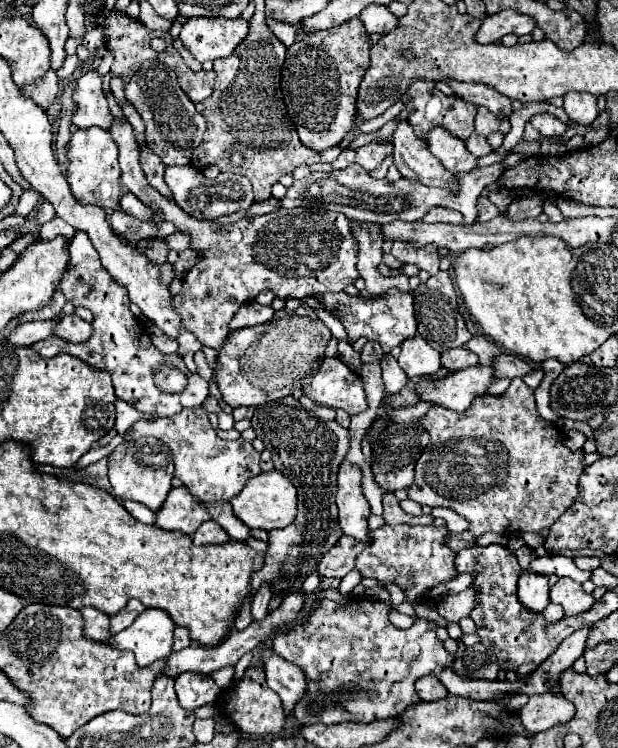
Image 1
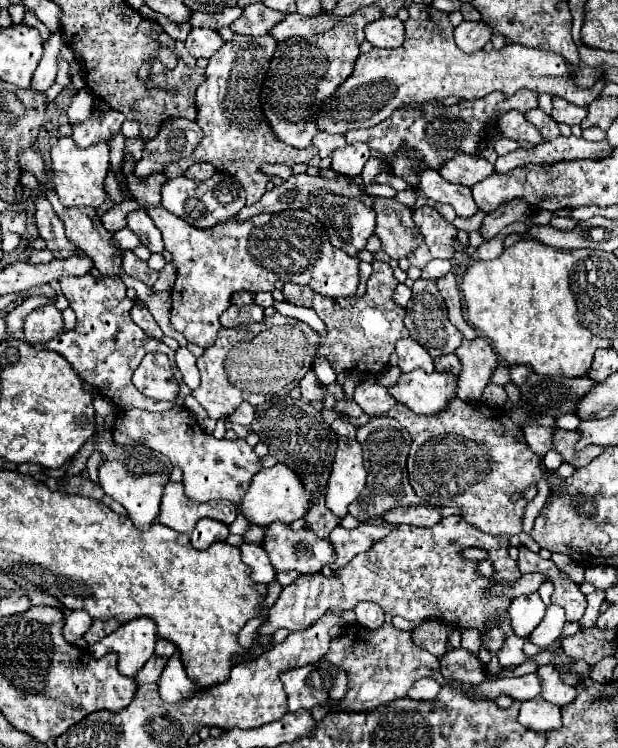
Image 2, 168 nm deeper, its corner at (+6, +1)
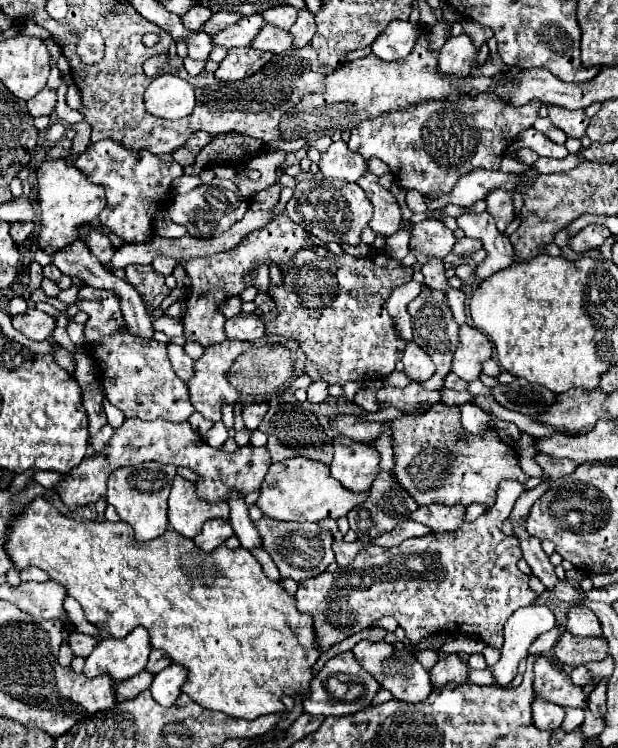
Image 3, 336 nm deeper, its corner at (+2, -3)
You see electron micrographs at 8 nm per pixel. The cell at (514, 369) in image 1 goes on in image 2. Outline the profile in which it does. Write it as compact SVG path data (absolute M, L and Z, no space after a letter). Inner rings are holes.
M477 336L473 340L463 340L455 350L455 356L461 360L461 374L457 380L457 398L467 404L475 404L481 398L483 388L489 384L493 370L497 368L497 356L491 350L487 338Z

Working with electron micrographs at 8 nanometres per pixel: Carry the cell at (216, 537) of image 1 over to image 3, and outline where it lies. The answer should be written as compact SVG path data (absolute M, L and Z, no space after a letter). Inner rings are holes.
M207 520L203 524L203 530L193 538L193 542L203 552L213 552L217 546L221 546L229 536L233 536L233 528L229 526L229 520Z

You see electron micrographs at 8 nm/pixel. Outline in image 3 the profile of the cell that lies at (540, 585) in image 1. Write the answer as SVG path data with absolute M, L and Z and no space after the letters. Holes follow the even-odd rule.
M529 604L513 612L505 624L505 646L501 650L501 660L491 668L499 686L507 686L523 658L527 658L529 646L543 632L555 626L555 616L545 604Z

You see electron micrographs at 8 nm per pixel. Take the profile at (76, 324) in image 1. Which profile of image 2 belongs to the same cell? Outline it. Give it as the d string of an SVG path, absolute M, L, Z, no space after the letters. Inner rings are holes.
M53 304L33 310L23 320L23 334L29 344L45 344L57 334L61 334L61 328L63 328L63 318Z

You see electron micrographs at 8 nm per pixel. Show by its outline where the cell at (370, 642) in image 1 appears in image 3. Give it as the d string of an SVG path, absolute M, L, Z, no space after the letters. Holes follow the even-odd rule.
M539 656L539 660L535 662L533 690L537 692L535 698L547 700L559 706L579 706L579 708L587 706L583 688L575 686L565 672L555 670L547 656Z

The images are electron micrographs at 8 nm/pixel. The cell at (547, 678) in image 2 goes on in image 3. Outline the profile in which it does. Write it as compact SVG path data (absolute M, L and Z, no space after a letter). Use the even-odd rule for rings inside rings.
M565 708L565 720L563 720L563 730L575 730L577 726L583 724L583 708Z

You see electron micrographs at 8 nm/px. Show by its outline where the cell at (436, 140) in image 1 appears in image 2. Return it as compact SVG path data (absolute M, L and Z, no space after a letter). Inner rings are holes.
M455 156L449 164L443 164L439 174L453 184L461 184L473 188L477 182L485 180L493 174L493 164L483 160L481 156Z

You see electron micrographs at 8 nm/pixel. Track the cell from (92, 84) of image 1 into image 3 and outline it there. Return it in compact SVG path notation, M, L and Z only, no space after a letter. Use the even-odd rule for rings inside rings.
M99 140L75 160L75 166L83 170L95 184L101 184L107 194L107 206L99 214L103 226L121 236L125 242L145 242L153 230L157 210L165 204L171 182L183 174L183 168L171 158L171 154L151 154L129 150L117 140Z

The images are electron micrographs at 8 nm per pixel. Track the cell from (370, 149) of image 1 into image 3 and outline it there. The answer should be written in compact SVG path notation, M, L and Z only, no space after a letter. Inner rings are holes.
M343 140L333 142L325 154L321 154L319 168L325 178L339 178L357 182L369 172L367 160L359 152L351 152Z

